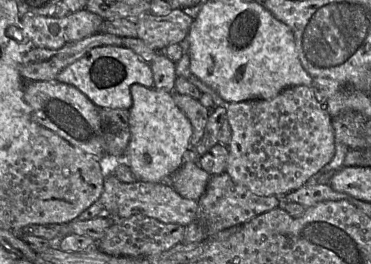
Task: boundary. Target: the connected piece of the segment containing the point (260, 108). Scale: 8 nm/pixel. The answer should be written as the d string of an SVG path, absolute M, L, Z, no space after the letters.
M292 86L271 99L232 102L226 111L231 140L225 173L256 195L283 196L304 186L335 155L332 116L312 86Z

